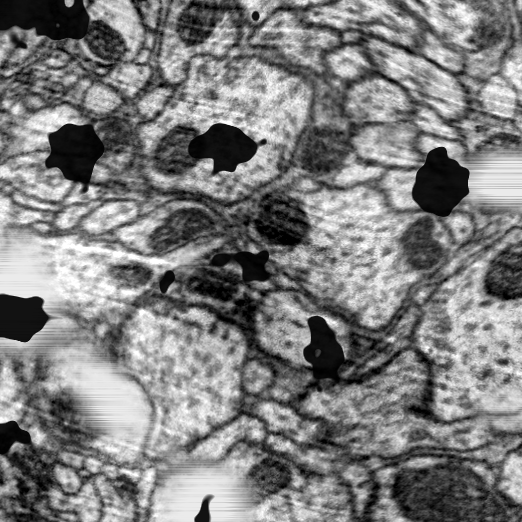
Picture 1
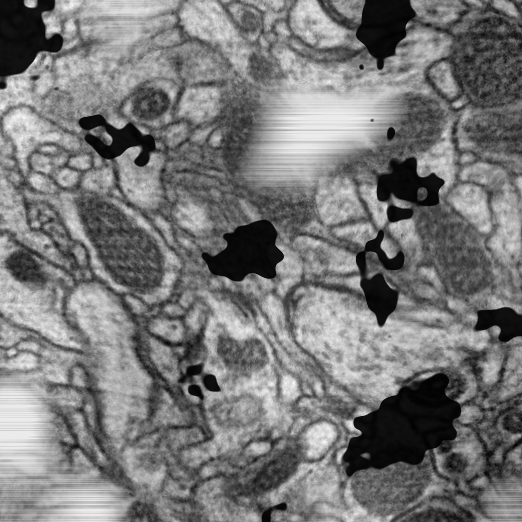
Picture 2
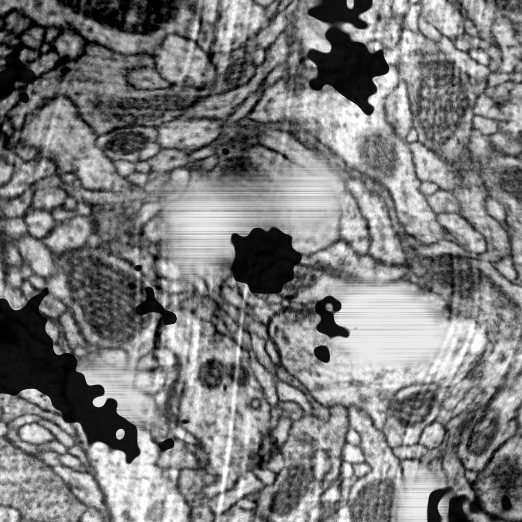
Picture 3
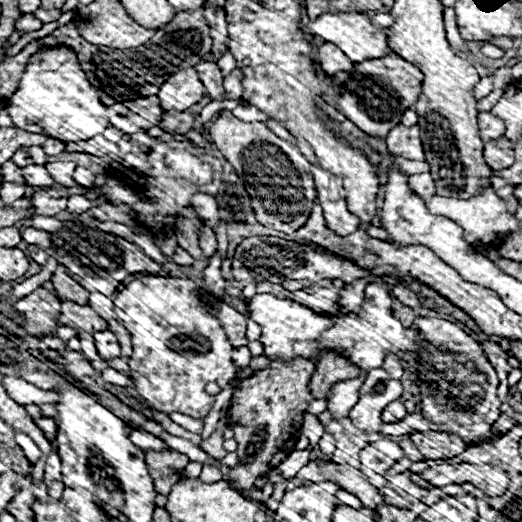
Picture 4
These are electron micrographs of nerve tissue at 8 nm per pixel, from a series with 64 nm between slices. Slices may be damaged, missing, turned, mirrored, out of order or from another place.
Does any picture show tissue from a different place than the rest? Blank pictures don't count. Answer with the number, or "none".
1

